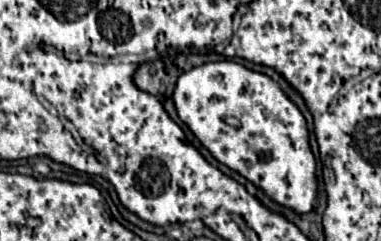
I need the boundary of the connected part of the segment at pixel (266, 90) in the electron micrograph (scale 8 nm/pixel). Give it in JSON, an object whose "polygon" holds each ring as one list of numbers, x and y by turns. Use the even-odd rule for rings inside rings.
{"polygon":[[231,60,209,62,191,68,189,72,183,72,183,76,179,76,173,92,173,104,179,118,189,126,195,138,211,152,217,162,225,164,233,172,239,172,249,182,259,186,273,202,291,208,295,214,309,214,315,210,319,198,319,186,315,176,317,162,309,146,305,118,269,76,253,72],[233,120,237,120,239,126,231,126]]}

